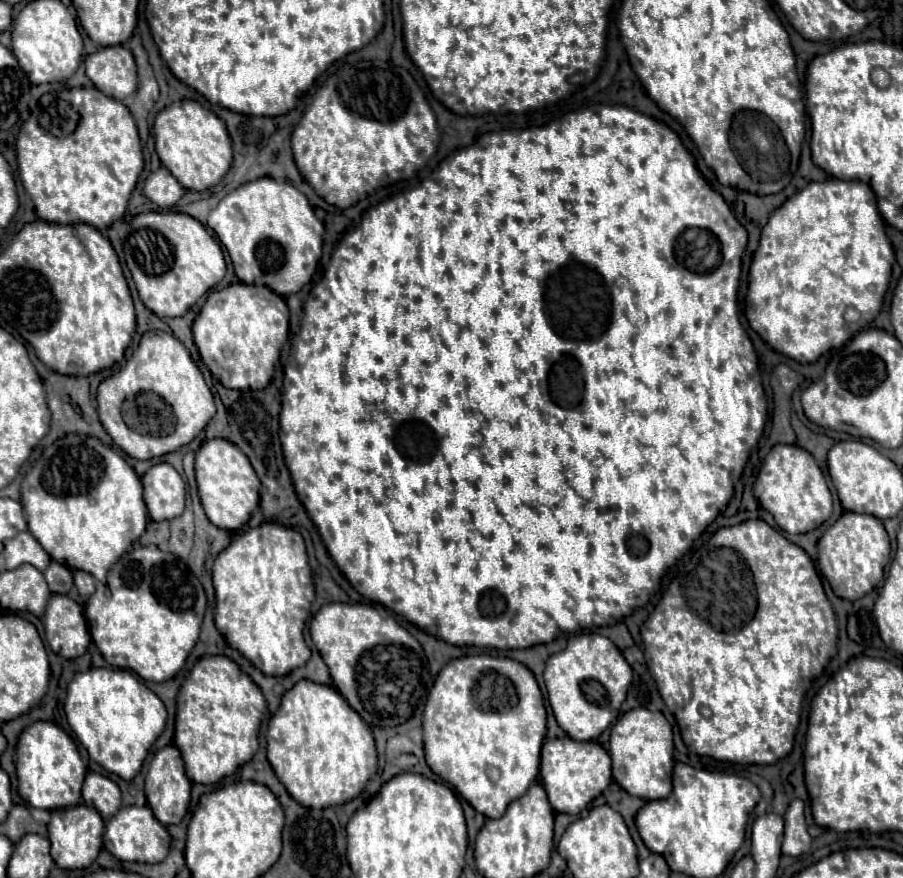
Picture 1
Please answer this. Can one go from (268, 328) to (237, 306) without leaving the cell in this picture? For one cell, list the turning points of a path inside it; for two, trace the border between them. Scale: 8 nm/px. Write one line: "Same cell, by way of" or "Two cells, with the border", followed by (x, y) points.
Same cell, by way of (259, 320)

